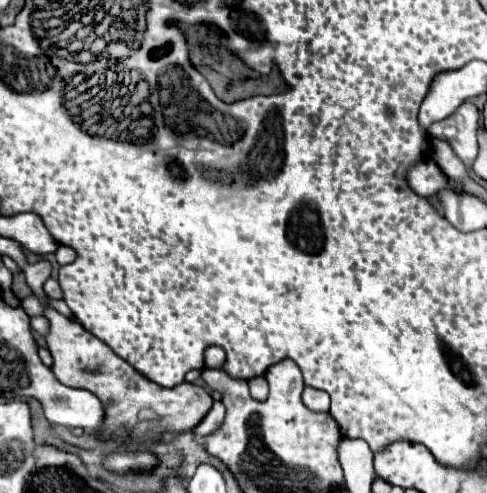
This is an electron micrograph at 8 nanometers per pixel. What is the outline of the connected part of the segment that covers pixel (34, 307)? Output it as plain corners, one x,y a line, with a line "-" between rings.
30,295
30,297
26,297
24,301
22,301
22,307
28,311
28,315
30,317
34,317
34,315
42,315
44,313
44,305
42,305
42,301
36,297
36,295

